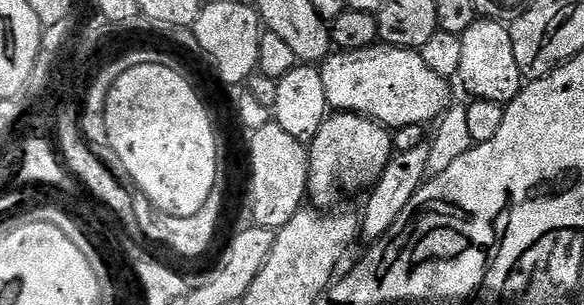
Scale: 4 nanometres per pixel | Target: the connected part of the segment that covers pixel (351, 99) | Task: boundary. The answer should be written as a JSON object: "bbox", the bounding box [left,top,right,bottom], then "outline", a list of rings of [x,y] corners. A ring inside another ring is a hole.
{"bbox":[319,43,453,130],"outline":[[[374,43],[359,50],[349,50],[347,52],[335,51],[322,62],[321,68],[319,69],[319,74],[321,75],[321,84],[323,84],[325,87],[325,99],[327,100],[328,106],[330,106],[332,110],[341,113],[361,113],[365,117],[371,117],[374,121],[379,122],[381,125],[390,127],[392,130],[400,129],[406,125],[426,126],[428,124],[427,121],[431,121],[430,123],[438,122],[439,118],[447,112],[453,101],[453,98],[451,98],[451,89],[449,86],[447,86],[450,85],[448,78],[437,75],[437,71],[432,71],[432,69],[426,65],[422,52],[414,49],[398,49],[392,45]]]}

